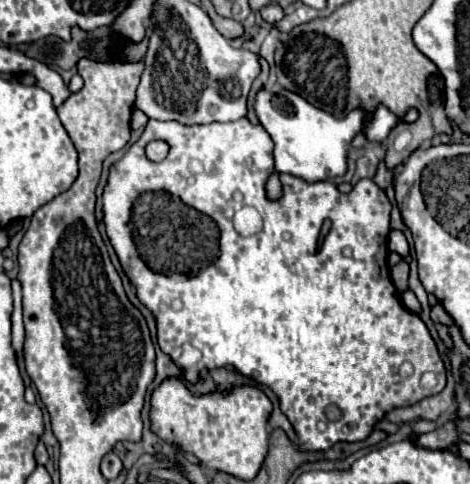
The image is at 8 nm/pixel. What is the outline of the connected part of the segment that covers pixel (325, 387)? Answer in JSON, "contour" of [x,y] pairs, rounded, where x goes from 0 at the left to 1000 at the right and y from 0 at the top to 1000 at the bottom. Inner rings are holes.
{"contour":[[[511,244],[511,248],[502,248],[502,252],[485,252],[485,256],[468,256],[468,252],[451,252],[451,256],[438,256],[438,260],[396,260],[396,256],[383,256],[383,252],[374,252],[374,248],[362,248],[362,252],[345,252],[345,248],[319,248],[315,256],[311,256],[311,269],[306,269],[306,277],[294,285],[294,293],[264,318],[264,326],[260,331],[251,331],[251,335],[243,335],[238,343],[234,343],[234,355],[230,355],[230,376],[226,376],[226,384],[221,384],[221,401],[217,401],[217,417],[221,417],[221,430],[217,430],[217,438],[221,438],[221,463],[226,463],[226,479],[230,479],[230,492],[234,492],[234,504],[243,508],[243,517],[247,517],[247,529],[251,529],[251,537],[255,537],[255,545],[260,545],[260,554],[264,554],[264,566],[272,570],[272,579],[281,583],[281,591],[289,595],[289,607],[294,607],[294,616],[298,616],[298,624],[328,649],[328,657],[332,657],[332,678],[336,678],[336,715],[345,719],[345,727],[353,727],[353,731],[362,731],[370,744],[379,744],[383,740],[383,731],[387,731],[387,715],[391,711],[409,711],[413,719],[421,719],[426,727],[430,727],[430,740],[426,740],[426,748],[421,748],[421,760],[413,760],[413,764],[404,764],[404,769],[396,769],[391,773],[391,781],[400,785],[400,789],[413,789],[413,785],[421,785],[421,769],[426,764],[447,764],[447,760],[464,760],[464,756],[498,756],[511,773],[519,773],[519,777],[532,777],[532,781],[540,781],[549,793],[566,793],[570,802],[579,802],[579,810],[591,818],[591,826],[596,826],[596,847],[609,855],[609,864],[621,872],[621,880],[626,880],[626,893],[630,893],[630,905],[634,905],[634,913],[630,913],[630,926],[634,930],[643,930],[643,934],[681,934],[681,930],[698,930],[706,917],[715,917],[715,913],[762,913],[762,909],[774,909],[774,905],[783,905],[787,897],[791,897],[791,888],[796,888],[796,880],[800,880],[800,872],[804,868],[813,868],[817,860],[821,860],[821,851],[830,851],[830,847],[838,847],[838,843],[860,843],[860,839],[877,839],[877,835],[885,835],[885,831],[894,831],[898,822],[906,822],[915,810],[906,810],[898,798],[894,798],[894,777],[898,777],[898,769],[906,769],[906,764],[919,764],[919,769],[928,769],[932,773],[932,810],[949,798],[949,760],[945,760],[945,748],[940,748],[940,740],[936,740],[936,731],[932,731],[932,719],[928,719],[928,707],[919,702],[919,694],[915,694],[915,686],[911,686],[911,678],[906,678],[906,669],[894,661],[894,653],[889,649],[877,649],[872,640],[864,640],[860,632],[855,632],[855,620],[851,620],[851,612],[847,612],[847,599],[838,595],[838,587],[834,587],[834,579],[830,579],[830,558],[826,558],[826,483],[830,483],[830,413],[826,413],[826,405],[817,401],[817,393],[809,393],[791,372],[766,372],[753,388],[749,388],[749,397],[740,397],[740,401],[723,401],[719,397],[719,388],[702,376],[702,372],[681,372],[681,376],[651,376],[651,372],[643,372],[643,368],[634,368],[634,364],[617,364],[617,360],[596,360],[596,376],[600,376],[600,405],[591,409],[591,413],[574,413],[570,409],[570,401],[566,401],[566,376],[570,376],[570,368],[583,360],[587,351],[583,351],[583,326],[579,326],[579,289],[574,289],[574,281],[566,277],[566,269],[549,256],[549,260],[536,260],[523,244]],[[319,289],[353,289],[357,293],[357,302],[362,302],[362,314],[357,314],[357,322],[345,331],[345,335],[336,335],[336,339],[328,339],[328,335],[319,335],[315,326],[311,326],[311,318],[306,318],[306,302],[319,293]],[[511,401],[515,401],[515,426],[540,426],[549,438],[553,438],[553,446],[562,450],[562,471],[557,471],[557,479],[549,479],[545,488],[511,488],[506,479],[498,479],[498,467],[494,467],[494,438],[502,438],[506,434],[506,426],[511,426]],[[460,434],[477,434],[472,442],[460,442]],[[689,455],[702,455],[706,459],[706,467],[702,467],[702,475],[698,475],[698,483],[685,492],[681,488],[681,479],[685,479],[685,463],[689,463]],[[413,545],[447,545],[447,550],[434,550],[421,566],[396,566],[396,570],[383,570],[383,566],[340,566],[340,562],[396,562],[396,554],[413,554]],[[855,748],[877,748],[877,756],[881,756],[881,773],[877,777],[868,777],[868,781],[855,781],[851,773],[847,773],[847,760],[851,760],[851,752]],[[698,839],[719,839],[723,847],[728,847],[728,864],[723,868],[715,868],[715,872],[706,872],[706,868],[698,868],[694,864],[694,843]],[[677,872],[694,872],[694,888],[689,893],[681,893],[677,884],[672,884],[672,876]]]}

